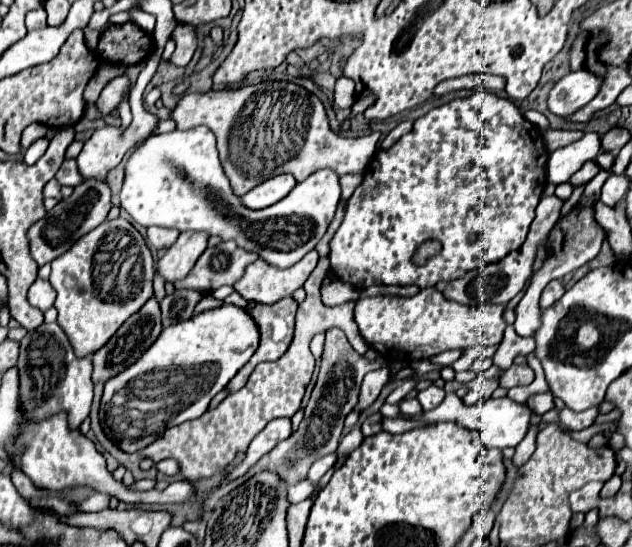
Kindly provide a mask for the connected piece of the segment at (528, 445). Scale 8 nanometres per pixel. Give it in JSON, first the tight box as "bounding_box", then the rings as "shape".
{"bounding_box":[513,425,538,468],"shape":[[[531,425],[527,435],[524,437],[523,441],[515,447],[515,454],[513,456],[513,462],[515,466],[520,468],[525,464],[536,449],[536,437],[538,434],[538,427]]]}

